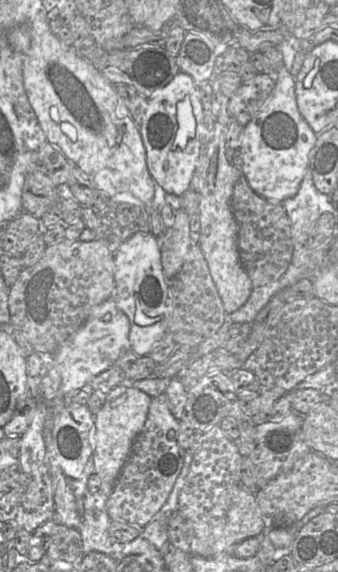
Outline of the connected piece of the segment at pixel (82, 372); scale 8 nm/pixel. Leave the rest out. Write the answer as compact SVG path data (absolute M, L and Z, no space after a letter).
M113 298L94 307L84 325L51 357L47 357L47 366L57 368L60 375L61 393L69 394L81 388L89 388L94 377L112 367L130 350L129 332L130 321Z

